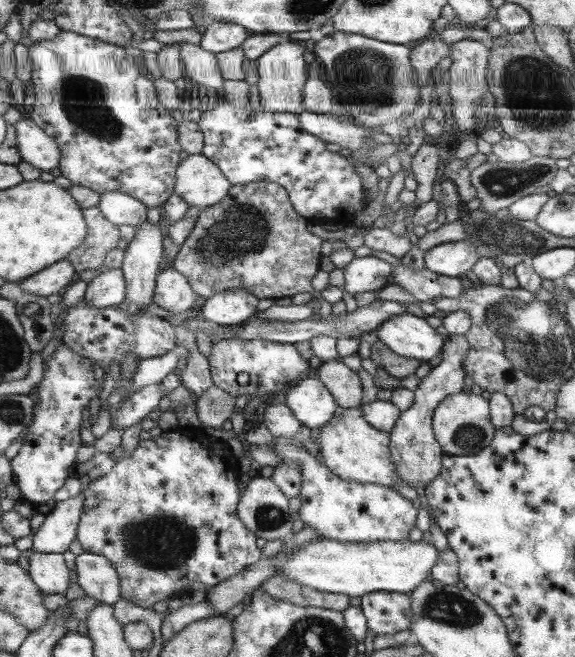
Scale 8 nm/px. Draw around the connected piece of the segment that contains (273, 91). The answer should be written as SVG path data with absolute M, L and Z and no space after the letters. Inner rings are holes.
M289 40L274 44L255 60L258 97L260 105L266 111L297 115L303 110L302 88L305 84L305 62L303 62L301 54L303 54L303 48Z

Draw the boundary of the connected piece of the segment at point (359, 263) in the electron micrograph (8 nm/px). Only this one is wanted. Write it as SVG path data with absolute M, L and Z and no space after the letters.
M353 257L343 270L344 289L349 294L373 292L389 284L392 266L381 258Z

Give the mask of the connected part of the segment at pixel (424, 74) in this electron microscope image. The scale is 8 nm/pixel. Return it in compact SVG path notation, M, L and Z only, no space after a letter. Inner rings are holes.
M431 30L419 44L410 46L410 62L415 69L415 82L419 86L431 85L431 69L450 54L448 44L441 42L439 34Z

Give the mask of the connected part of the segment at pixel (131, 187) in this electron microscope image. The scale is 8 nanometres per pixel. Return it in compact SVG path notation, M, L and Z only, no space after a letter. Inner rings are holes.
M65 30L53 40L33 42L28 47L35 86L35 103L30 118L62 147L58 166L62 176L73 185L101 194L122 192L147 207L165 204L174 193L180 165L177 154L182 147L178 142L177 122L162 104L157 104L152 80L139 74L136 58L127 56L123 47Z

